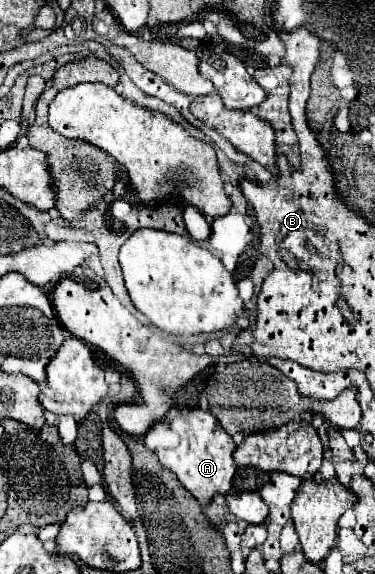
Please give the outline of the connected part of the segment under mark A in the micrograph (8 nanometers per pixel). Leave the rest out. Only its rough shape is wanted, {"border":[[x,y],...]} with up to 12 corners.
{"border":[[203,408],[181,410],[161,466],[207,504],[229,494],[233,438]]}

